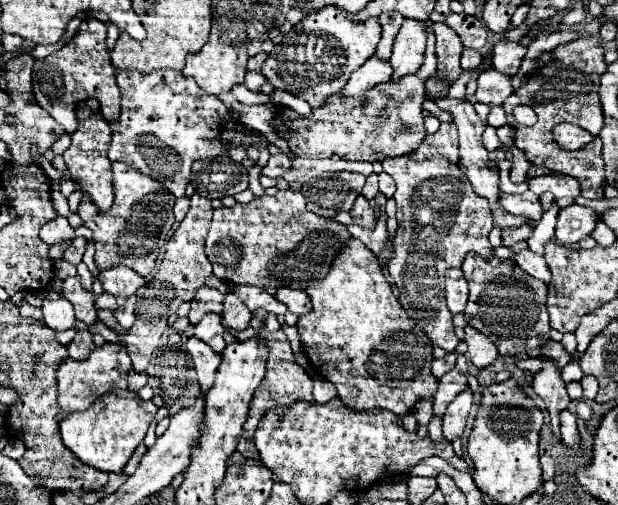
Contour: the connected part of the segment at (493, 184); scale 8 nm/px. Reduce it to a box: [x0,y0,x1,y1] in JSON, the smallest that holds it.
[436,98,501,204]

